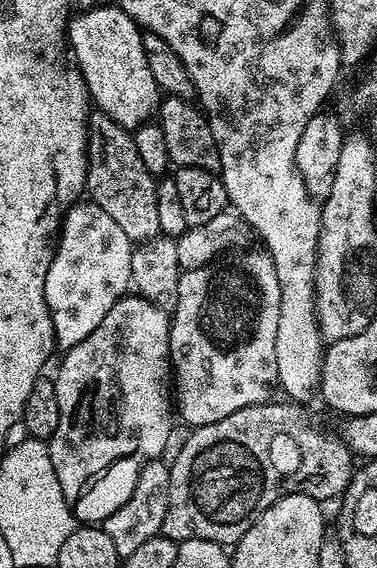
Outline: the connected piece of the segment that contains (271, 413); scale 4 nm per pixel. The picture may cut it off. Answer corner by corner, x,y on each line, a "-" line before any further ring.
297,401
285,403
256,403
235,409
231,417
211,425
194,427
185,444
169,463
171,473
171,501
167,517
163,517
161,534
174,543
198,539
215,541
222,545
235,545
255,525
255,521
277,499
288,495
306,495
318,501
344,496
355,470
355,456
340,434
324,431
313,424
313,419

